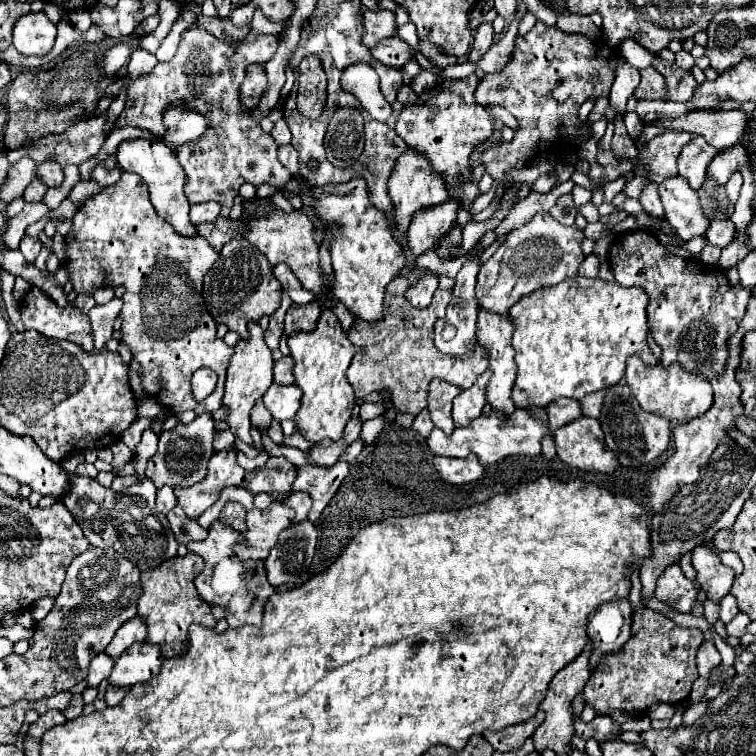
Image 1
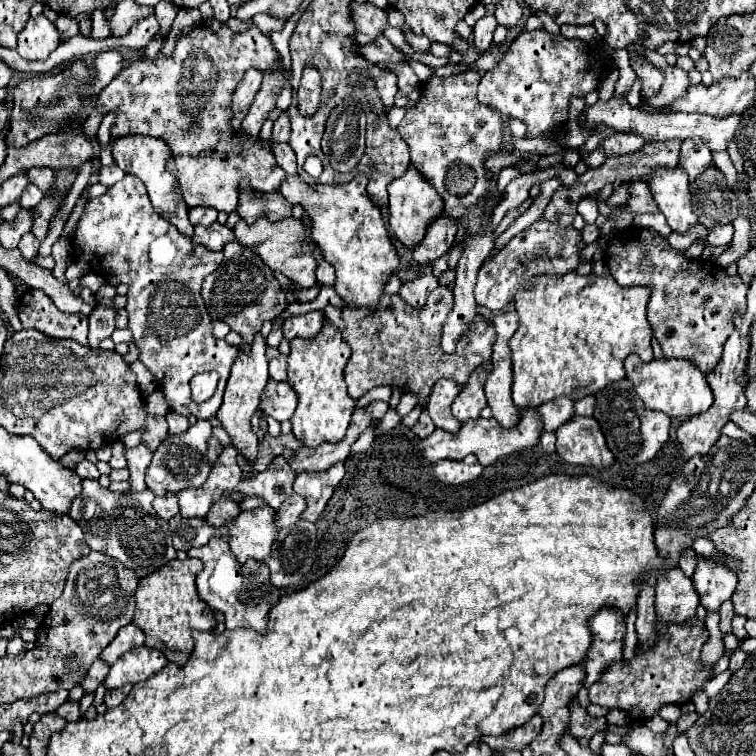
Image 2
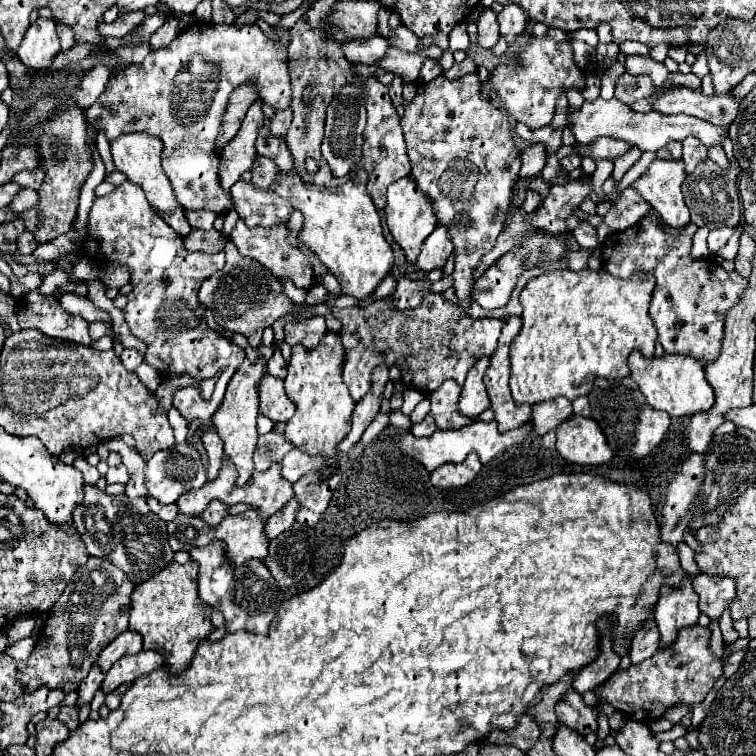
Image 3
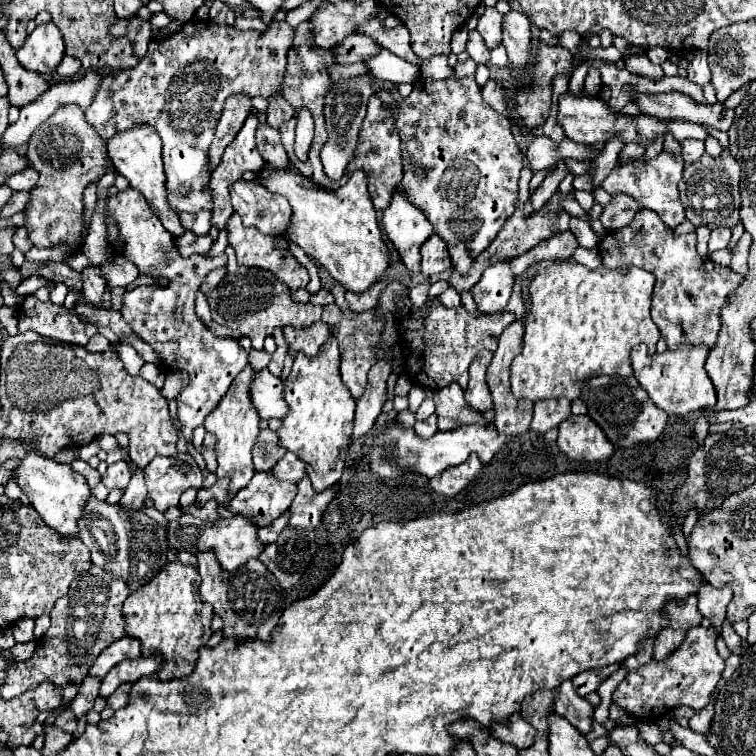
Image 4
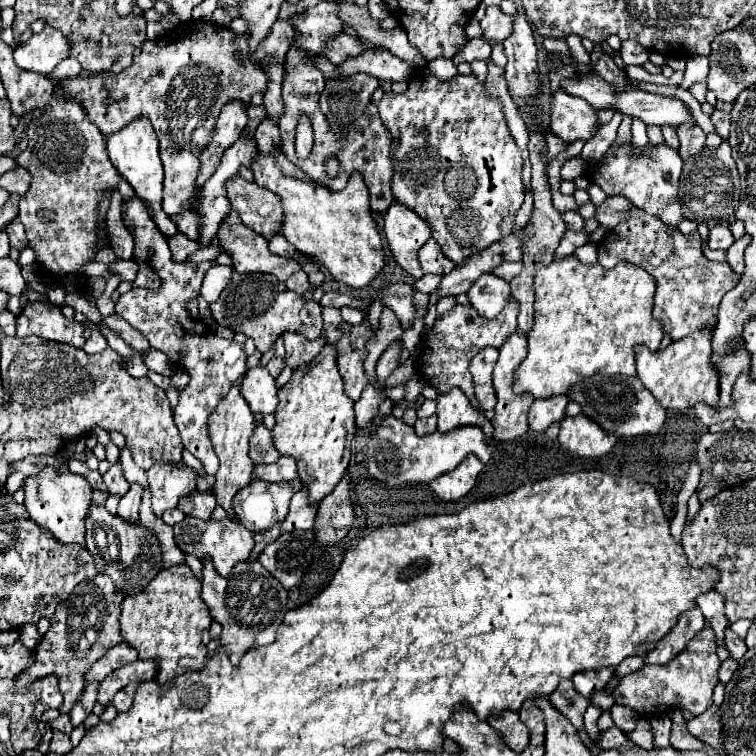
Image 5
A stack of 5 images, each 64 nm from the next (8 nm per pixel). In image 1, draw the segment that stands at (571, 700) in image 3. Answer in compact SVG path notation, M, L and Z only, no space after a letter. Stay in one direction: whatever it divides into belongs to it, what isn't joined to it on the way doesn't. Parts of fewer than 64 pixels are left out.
M596 716L596 720L592 720L590 726L586 726L584 722L580 722L580 718L576 718L574 728L576 736L580 736L582 740L594 738L598 742L606 742L620 736L620 724L614 722L610 716Z

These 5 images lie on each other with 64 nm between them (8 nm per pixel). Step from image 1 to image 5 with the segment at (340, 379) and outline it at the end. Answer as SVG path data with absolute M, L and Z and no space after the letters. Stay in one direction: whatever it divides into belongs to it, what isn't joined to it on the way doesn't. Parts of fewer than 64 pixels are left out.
M326 344L308 368L296 368L290 382L278 392L280 404L276 410L276 428L272 430L274 446L282 456L292 456L298 462L298 476L310 492L312 502L328 496L346 472L350 460L350 442L356 434L354 400L344 392L342 376L336 368L336 348Z

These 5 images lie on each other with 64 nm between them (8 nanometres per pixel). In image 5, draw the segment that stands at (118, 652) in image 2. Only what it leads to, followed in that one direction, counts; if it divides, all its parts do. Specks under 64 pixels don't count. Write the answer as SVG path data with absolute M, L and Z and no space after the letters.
M128 642L116 644L100 660L96 660L96 664L92 664L92 668L86 674L86 680L102 682L116 668L120 668L124 664L130 664L130 662L136 662L136 660L138 660L138 652Z

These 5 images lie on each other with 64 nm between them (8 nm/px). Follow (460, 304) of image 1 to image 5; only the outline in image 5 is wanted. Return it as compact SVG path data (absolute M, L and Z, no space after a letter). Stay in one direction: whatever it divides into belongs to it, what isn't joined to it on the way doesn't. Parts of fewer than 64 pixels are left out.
M416 68L412 70L412 82L408 84L408 92L406 94L386 94L380 102L378 102L378 114L380 118L384 120L386 128L390 130L390 134L394 136L394 154L392 154L392 160L394 160L394 168L396 168L396 174L392 178L392 192L394 192L394 198L400 200L404 206L412 208L420 218L424 218L430 228L432 228L432 238L442 246L444 254L456 264L456 266L464 266L464 262L482 252L486 249L488 244L492 244L494 240L500 240L504 234L508 234L514 226L514 218L516 218L516 212L518 208L522 206L522 200L524 200L524 186L522 186L522 158L520 158L520 150L506 126L506 118L502 114L502 106L500 102L496 100L488 100L484 98L484 86L474 78L474 74L468 74L468 76L460 76L456 74L454 78L446 80L446 82L440 82L436 76L432 76L426 68Z

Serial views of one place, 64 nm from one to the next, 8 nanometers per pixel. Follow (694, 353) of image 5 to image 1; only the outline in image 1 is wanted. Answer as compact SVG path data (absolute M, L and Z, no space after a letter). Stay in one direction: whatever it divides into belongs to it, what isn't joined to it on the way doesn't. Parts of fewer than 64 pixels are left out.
M632 356L626 362L626 384L632 396L638 400L644 412L664 416L670 422L686 422L696 416L702 416L712 406L712 386L698 374L684 372L680 364L672 364L668 370L658 366L646 366L638 356Z

